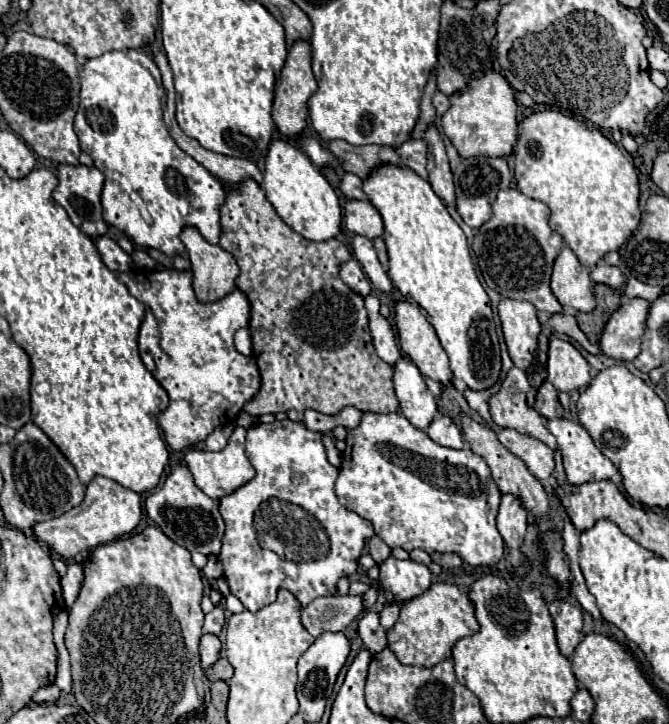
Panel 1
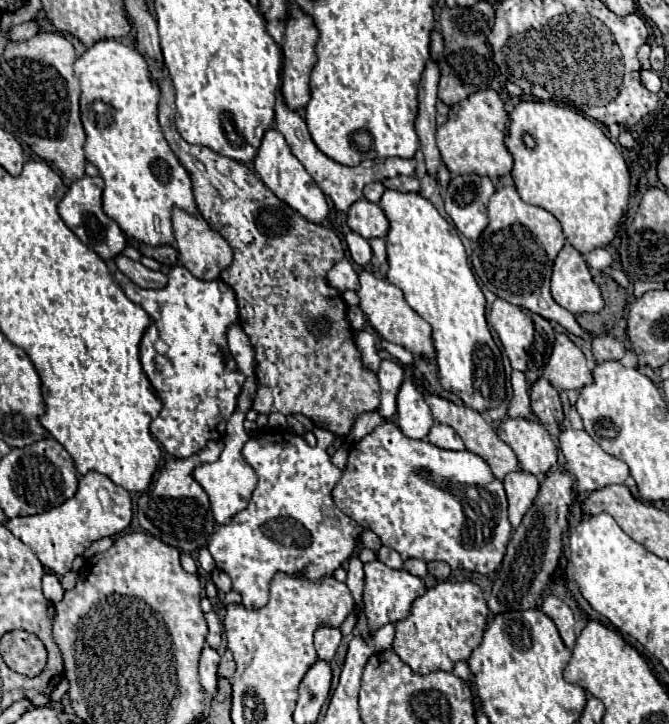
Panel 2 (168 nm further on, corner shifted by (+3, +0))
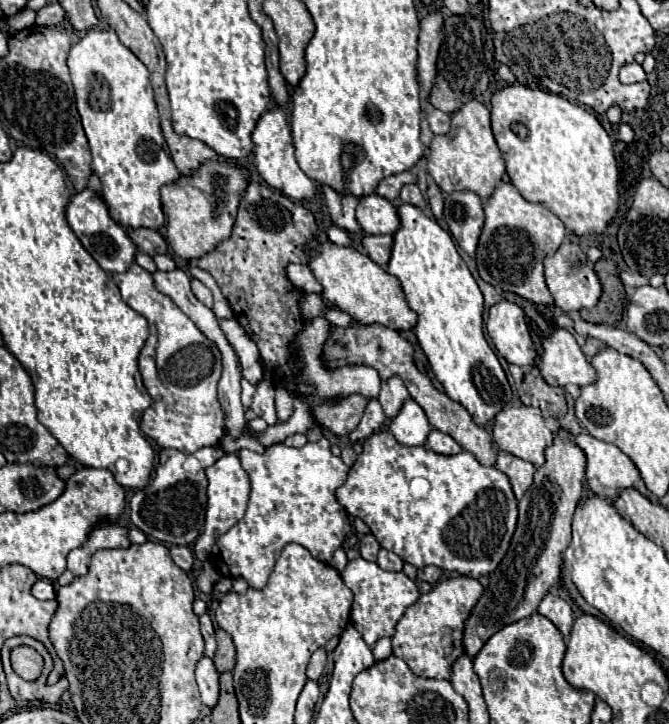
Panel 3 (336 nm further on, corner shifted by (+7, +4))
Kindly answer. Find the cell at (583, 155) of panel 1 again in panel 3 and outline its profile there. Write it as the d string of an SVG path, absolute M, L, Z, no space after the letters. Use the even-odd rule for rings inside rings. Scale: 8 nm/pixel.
M505 86L491 98L491 128L511 184L527 202L549 208L575 236L599 236L619 208L613 142L599 120L569 100L525 86Z

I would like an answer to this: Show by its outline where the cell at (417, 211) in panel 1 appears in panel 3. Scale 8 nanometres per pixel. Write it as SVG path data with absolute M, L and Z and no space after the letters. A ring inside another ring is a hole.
M407 202L397 208L397 214L399 230L393 234L387 272L399 280L407 306L417 314L417 340L445 394L463 404L475 424L485 426L511 402L511 388L483 334L483 294L459 256L451 234L435 218Z

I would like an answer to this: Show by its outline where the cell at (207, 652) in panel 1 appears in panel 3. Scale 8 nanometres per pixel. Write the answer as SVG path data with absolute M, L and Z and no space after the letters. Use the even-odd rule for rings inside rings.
M203 656L197 662L195 676L197 676L197 684L199 684L199 692L201 692L203 704L213 708L217 704L217 698L219 698L219 672L215 670L213 660Z

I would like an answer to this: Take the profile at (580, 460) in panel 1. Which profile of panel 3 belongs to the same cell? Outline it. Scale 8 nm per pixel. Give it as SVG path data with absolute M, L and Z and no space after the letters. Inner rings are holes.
M587 432L573 436L573 442L585 452L585 480L597 496L613 500L623 488L639 480L639 470L617 446L601 442Z

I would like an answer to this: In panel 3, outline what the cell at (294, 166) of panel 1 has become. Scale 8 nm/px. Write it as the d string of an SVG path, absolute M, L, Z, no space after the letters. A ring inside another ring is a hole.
M271 108L259 118L257 128L253 130L253 144L255 144L253 164L271 188L281 190L285 196L289 196L291 200L297 200L297 202L309 200L315 196L315 192L317 192L315 182L301 170L301 166L297 166L291 130L289 130L289 124L285 120L285 112L281 108Z

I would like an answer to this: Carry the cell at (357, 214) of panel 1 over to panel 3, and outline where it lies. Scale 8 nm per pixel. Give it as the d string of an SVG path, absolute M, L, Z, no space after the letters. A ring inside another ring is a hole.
M377 194L359 200L357 222L365 234L393 234L399 228L395 206Z

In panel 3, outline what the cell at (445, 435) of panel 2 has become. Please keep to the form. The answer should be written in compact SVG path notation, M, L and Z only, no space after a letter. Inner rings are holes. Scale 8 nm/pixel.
M431 430L427 438L427 446L439 454L459 454L463 448L449 436L439 430Z

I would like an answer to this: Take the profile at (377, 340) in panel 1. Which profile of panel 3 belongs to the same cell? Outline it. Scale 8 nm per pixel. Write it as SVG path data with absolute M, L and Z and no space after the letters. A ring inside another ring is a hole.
M393 376L393 378L381 380L381 392L379 392L377 400L381 402L381 408L387 418L395 418L407 398L409 398L409 392L407 392L405 384L401 382L401 378Z

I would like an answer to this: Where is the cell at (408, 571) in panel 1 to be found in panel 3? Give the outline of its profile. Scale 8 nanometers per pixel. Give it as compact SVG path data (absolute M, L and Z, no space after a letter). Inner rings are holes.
M363 558L351 560L347 568L341 572L343 582L355 594L351 606L351 618L355 628L361 632L367 646L373 646L379 638L391 636L395 632L397 622L403 618L405 610L419 598L417 584L407 578L403 572L387 572L377 566L377 562L367 562Z

